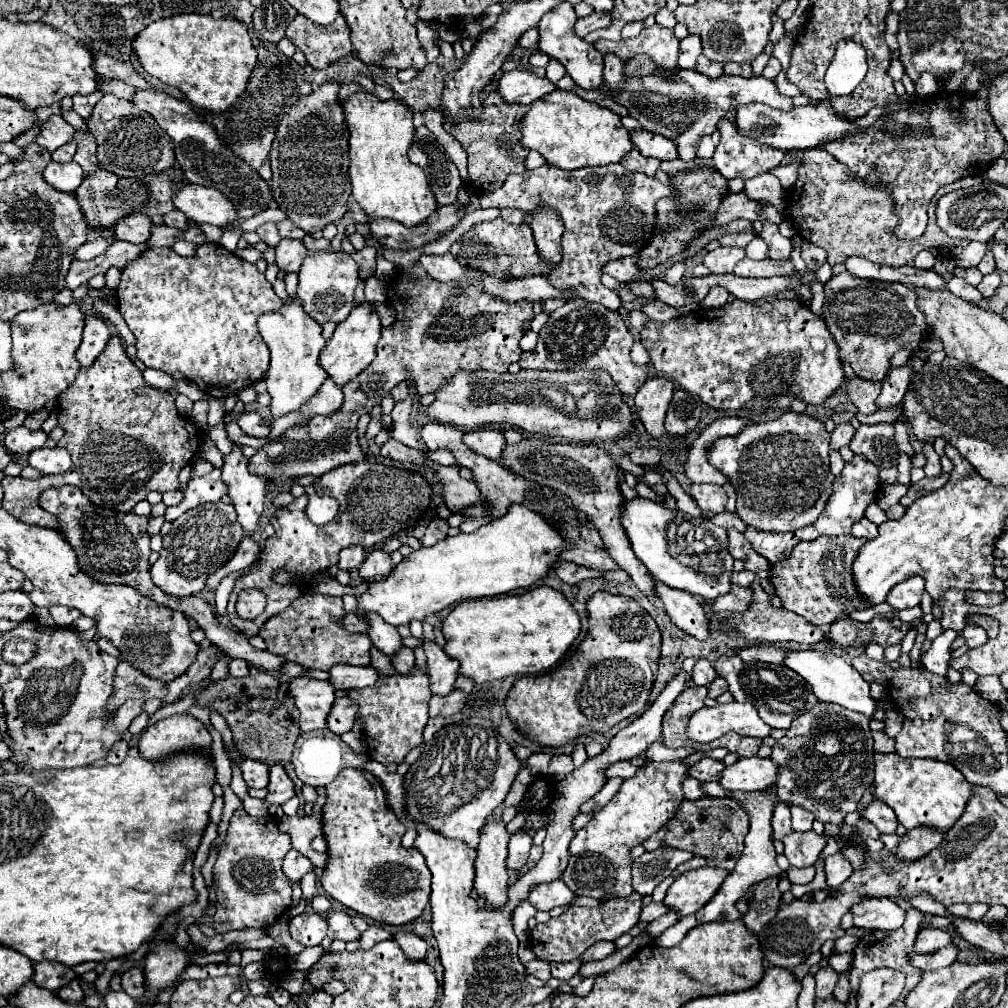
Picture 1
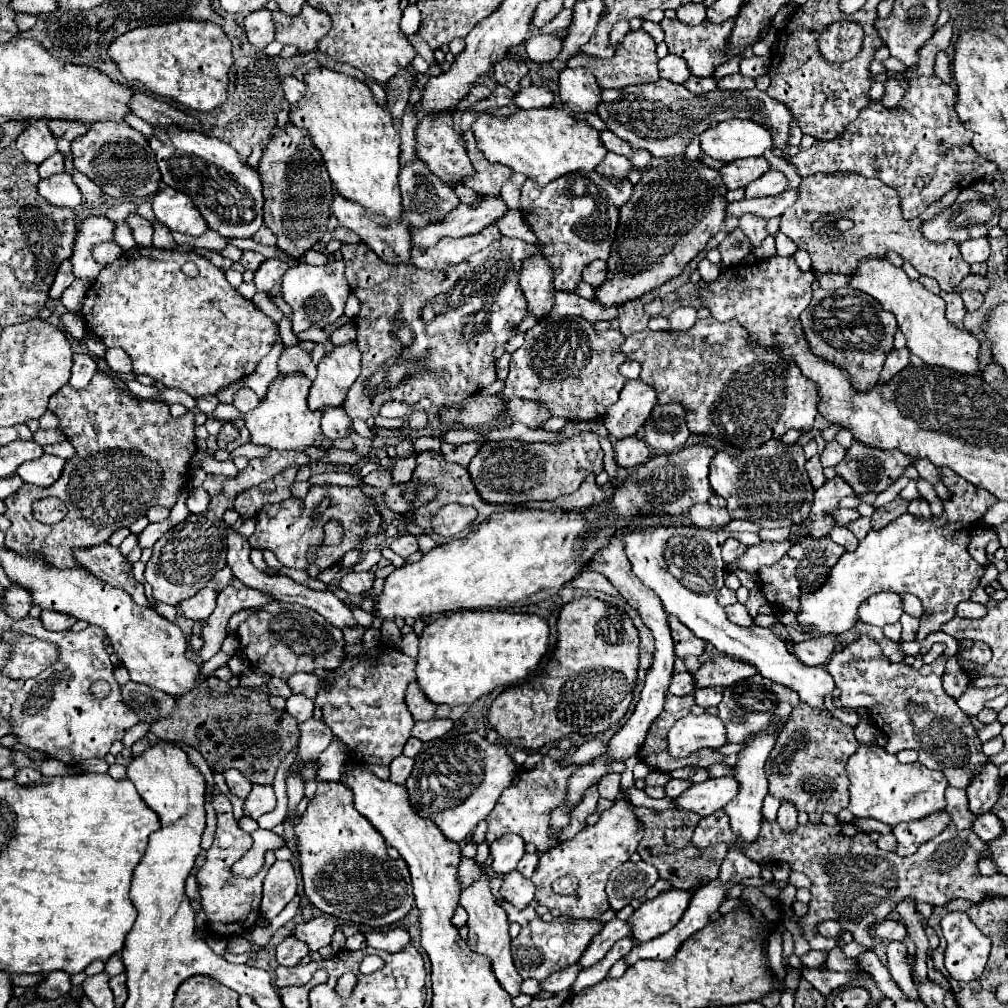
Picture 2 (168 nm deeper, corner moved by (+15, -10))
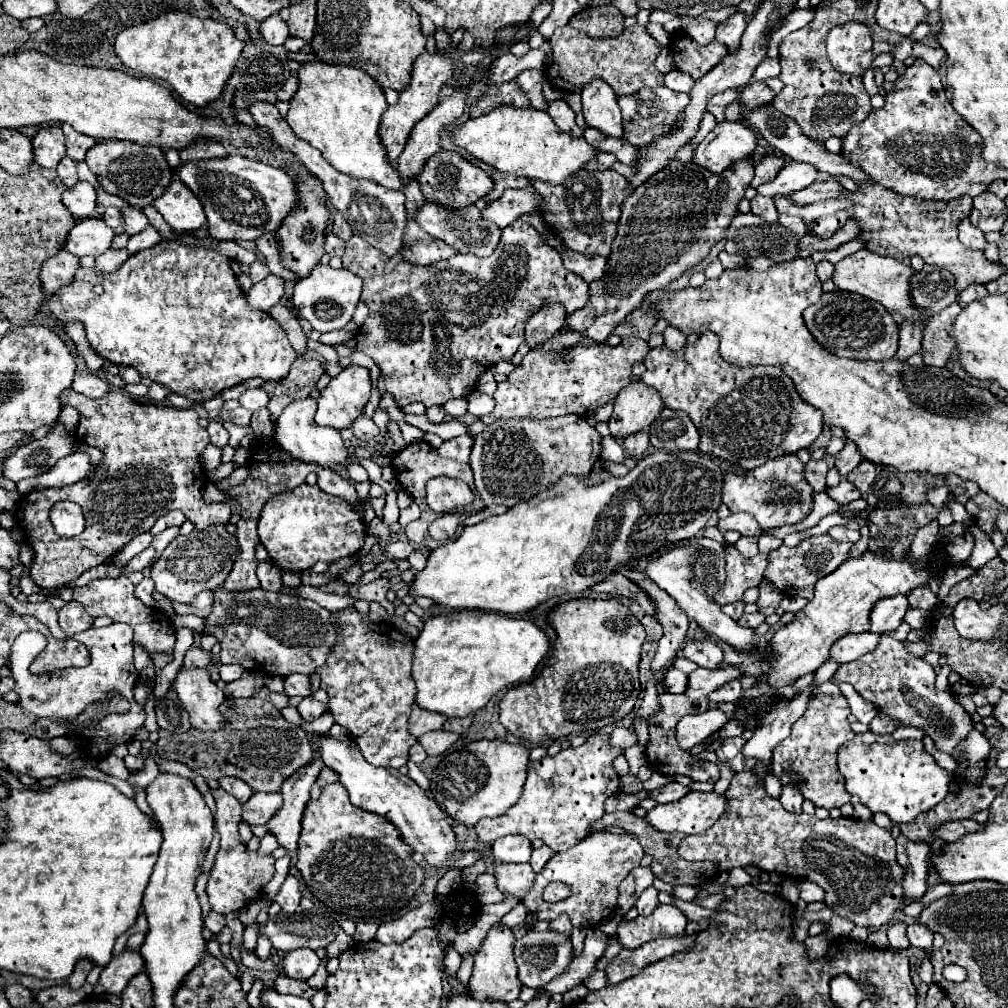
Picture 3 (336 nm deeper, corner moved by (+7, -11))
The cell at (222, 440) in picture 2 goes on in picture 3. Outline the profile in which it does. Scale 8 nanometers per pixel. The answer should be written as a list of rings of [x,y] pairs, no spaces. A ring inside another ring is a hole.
[[[211,421],[209,427],[207,427],[207,431],[209,431],[209,437],[211,437],[211,443],[213,443],[213,445],[217,445],[217,447],[225,447],[225,445],[227,445],[229,433],[225,431],[223,423],[219,423],[219,421]]]

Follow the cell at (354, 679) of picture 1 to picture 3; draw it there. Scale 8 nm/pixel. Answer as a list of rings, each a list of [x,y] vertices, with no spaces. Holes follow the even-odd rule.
[[[289,675],[289,677],[285,677],[285,691],[287,691],[287,695],[309,697],[313,693],[311,677],[309,675]]]

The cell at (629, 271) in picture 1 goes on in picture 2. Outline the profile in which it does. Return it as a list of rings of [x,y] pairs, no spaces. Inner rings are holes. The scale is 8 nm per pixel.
[[[593,260],[589,266],[585,266],[581,278],[591,286],[599,286],[601,282],[605,282],[605,274],[607,274],[607,264],[603,260]]]

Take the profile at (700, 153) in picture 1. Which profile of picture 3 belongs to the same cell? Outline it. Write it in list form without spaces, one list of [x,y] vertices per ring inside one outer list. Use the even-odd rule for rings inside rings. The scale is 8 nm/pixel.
[[[707,111],[705,115],[703,115],[703,121],[701,121],[701,125],[699,125],[699,131],[697,131],[697,135],[693,137],[693,143],[691,143],[691,147],[697,147],[697,143],[701,143],[703,139],[705,139],[705,135],[713,129],[717,125],[717,121],[715,121],[715,117]]]

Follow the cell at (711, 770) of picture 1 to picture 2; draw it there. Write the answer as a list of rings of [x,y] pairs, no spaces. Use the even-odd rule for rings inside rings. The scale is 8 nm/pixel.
[[[669,780],[667,784],[665,784],[665,796],[667,798],[677,798],[677,796],[681,796],[687,788],[691,786],[691,782],[689,780]]]

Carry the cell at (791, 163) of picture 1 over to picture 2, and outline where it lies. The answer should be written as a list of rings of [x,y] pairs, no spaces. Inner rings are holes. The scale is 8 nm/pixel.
[[[949,20],[929,42],[923,44],[917,64],[905,72],[909,88],[895,108],[885,108],[881,102],[873,102],[861,110],[859,118],[853,120],[843,134],[827,142],[819,140],[809,150],[793,156],[789,162],[797,166],[799,176],[817,172],[857,172],[867,178],[879,178],[899,192],[905,220],[921,216],[925,208],[937,202],[947,190],[966,188],[985,176],[993,176],[997,166],[973,150],[971,130],[961,124],[953,110],[957,96],[955,88],[933,74],[935,54],[949,48],[951,36],[953,22]]]

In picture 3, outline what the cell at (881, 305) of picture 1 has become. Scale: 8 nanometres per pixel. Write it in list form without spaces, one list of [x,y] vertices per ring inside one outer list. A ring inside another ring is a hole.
[[[841,289],[823,293],[819,303],[811,305],[803,313],[803,319],[815,341],[837,357],[885,361],[893,359],[893,355],[897,353],[899,327],[893,315],[885,307],[881,307],[881,303],[873,303],[861,295],[853,295]]]

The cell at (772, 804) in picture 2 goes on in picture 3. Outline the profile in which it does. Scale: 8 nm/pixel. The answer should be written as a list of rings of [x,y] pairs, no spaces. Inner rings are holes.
[[[765,773],[763,775],[763,787],[765,787],[765,791],[767,791],[767,795],[769,797],[773,797],[773,799],[779,799],[781,795],[781,783],[779,783],[779,779],[775,777],[775,775],[771,775],[771,773]]]

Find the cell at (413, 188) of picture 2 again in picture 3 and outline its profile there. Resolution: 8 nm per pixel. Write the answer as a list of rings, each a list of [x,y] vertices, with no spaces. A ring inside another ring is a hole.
[[[423,201],[421,207],[417,209],[415,221],[417,221],[417,225],[419,225],[423,231],[427,231],[429,235],[443,239],[445,243],[457,247],[461,253],[475,253],[475,255],[479,255],[479,257],[491,255],[493,249],[495,249],[497,243],[499,243],[499,237],[501,237],[501,231],[497,229],[497,225],[493,225],[493,223],[483,223],[483,221],[481,221],[479,209],[477,209],[475,205],[461,207],[461,209],[457,209],[457,211],[449,211],[449,207],[441,207],[441,205],[437,205],[437,203]]]

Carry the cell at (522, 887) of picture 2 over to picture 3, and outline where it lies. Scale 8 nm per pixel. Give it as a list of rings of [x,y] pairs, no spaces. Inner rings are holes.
[[[495,863],[495,877],[497,877],[497,887],[503,891],[503,895],[519,899],[523,899],[529,893],[529,887],[535,881],[535,873],[529,863],[525,865]]]

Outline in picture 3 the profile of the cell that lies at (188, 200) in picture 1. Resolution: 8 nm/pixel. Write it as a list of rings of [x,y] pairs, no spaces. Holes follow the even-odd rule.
[[[177,179],[171,181],[161,199],[155,199],[153,207],[175,231],[195,231],[207,221],[199,199]]]

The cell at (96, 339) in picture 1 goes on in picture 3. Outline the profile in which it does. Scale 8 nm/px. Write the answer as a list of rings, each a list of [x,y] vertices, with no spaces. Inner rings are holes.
[[[87,369],[75,373],[75,381],[73,381],[71,387],[73,387],[77,393],[87,395],[87,397],[93,397],[93,399],[103,397],[103,395],[109,391],[107,381],[105,381],[103,377],[99,377],[99,375],[87,371]]]

